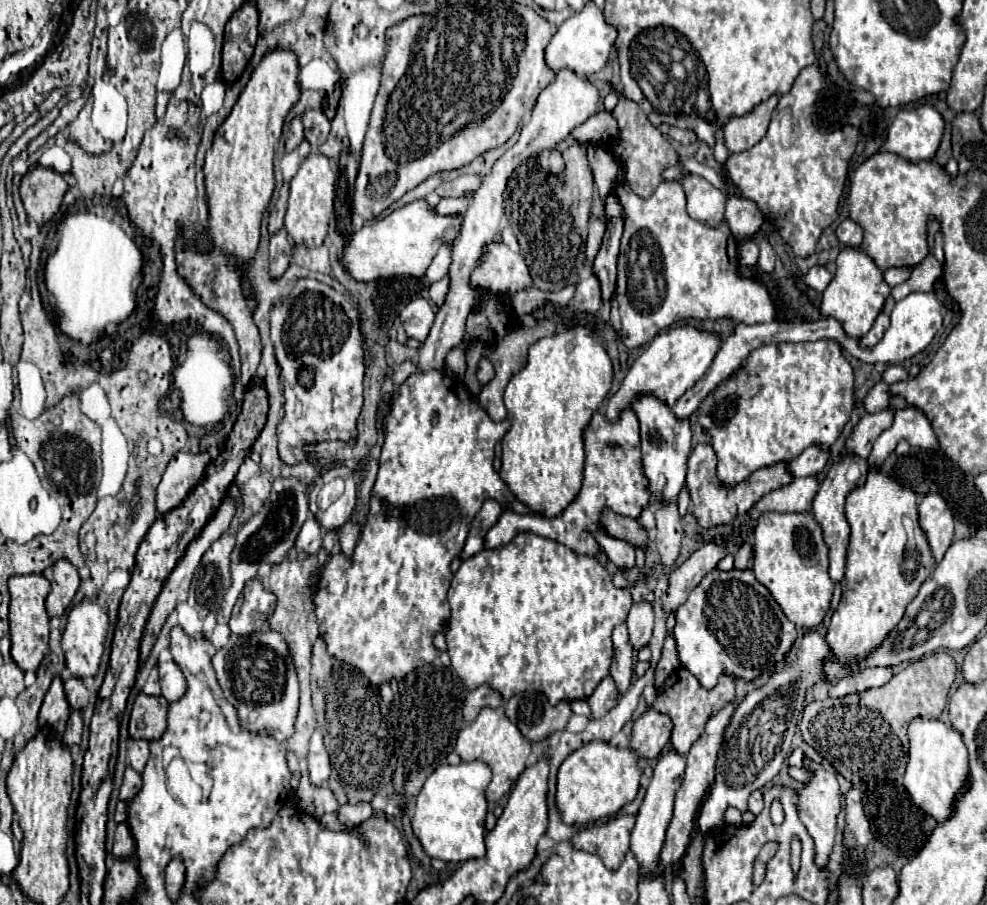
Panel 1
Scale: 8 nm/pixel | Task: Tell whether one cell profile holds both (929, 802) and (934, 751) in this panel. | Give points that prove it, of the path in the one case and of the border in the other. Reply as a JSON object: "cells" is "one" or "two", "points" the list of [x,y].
{"cells":"one","points":[[924,777]]}

